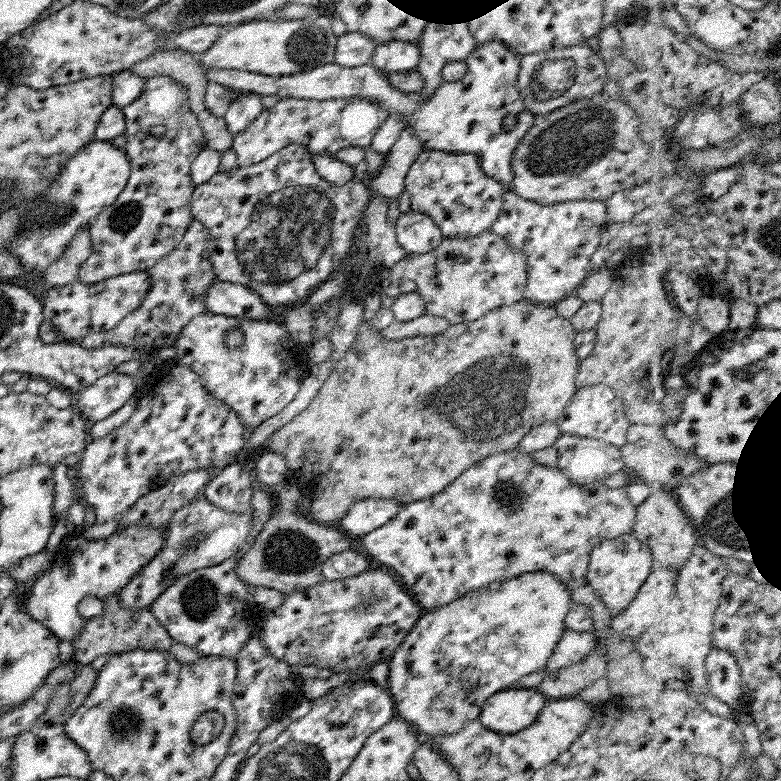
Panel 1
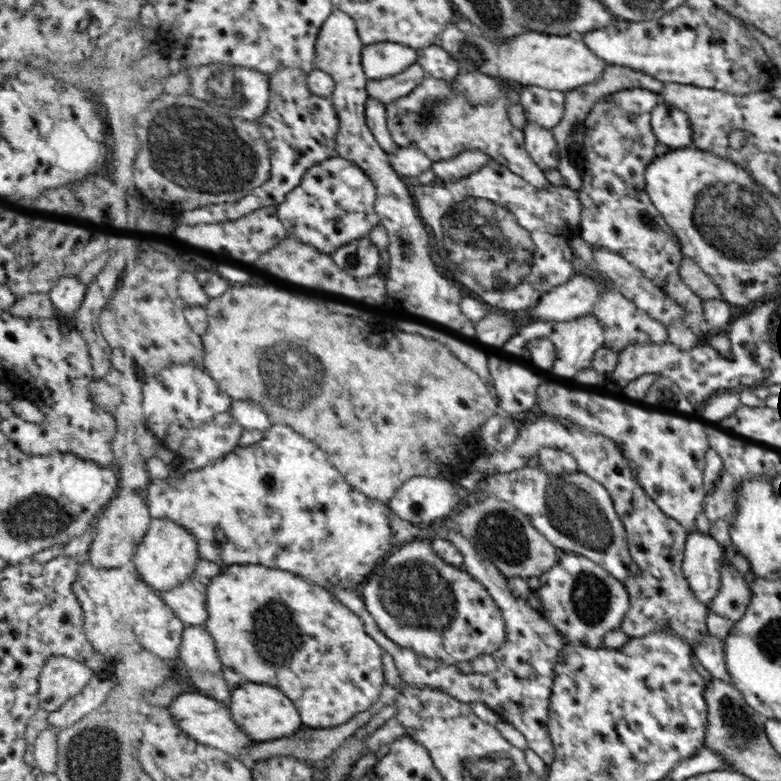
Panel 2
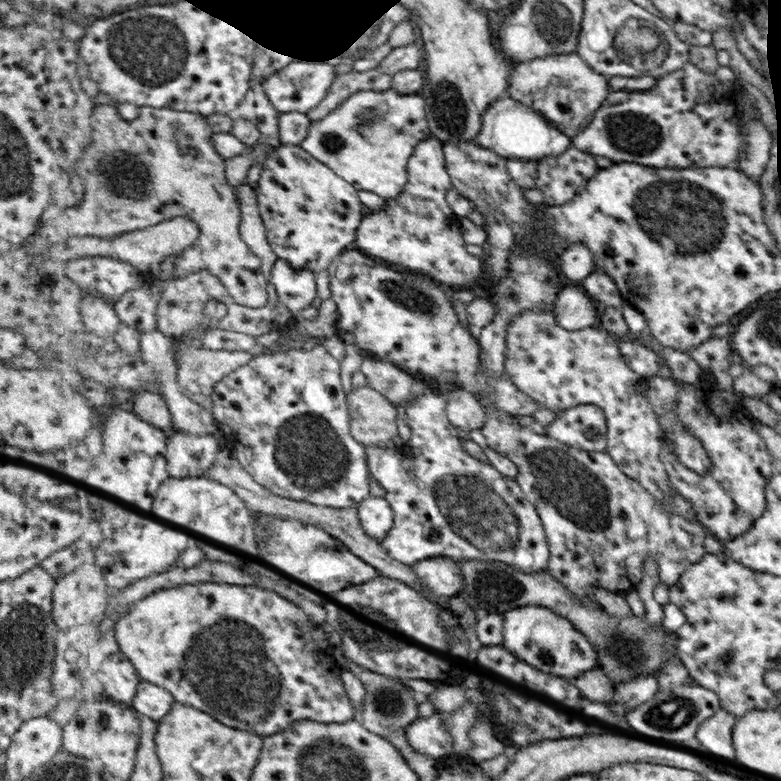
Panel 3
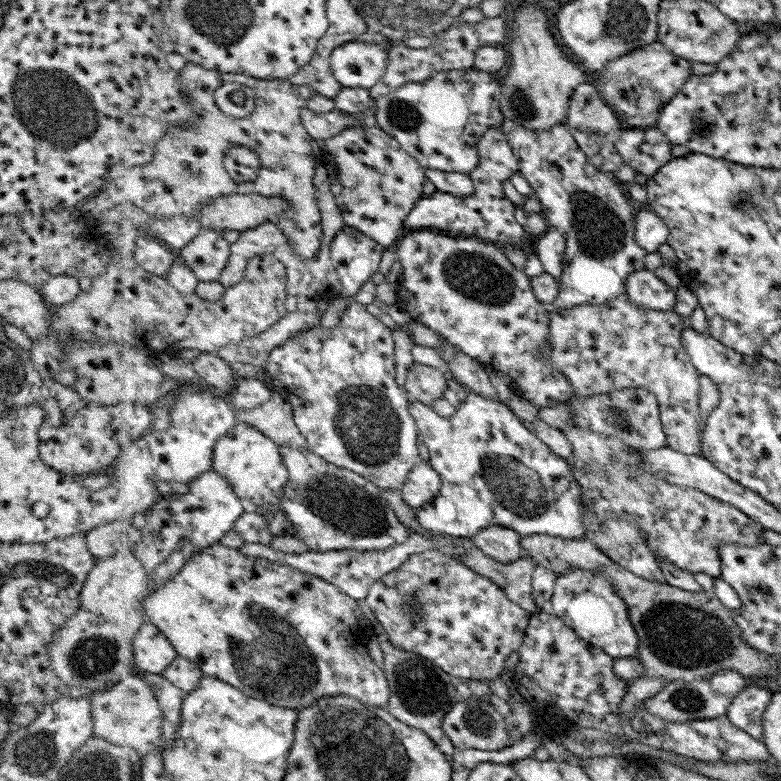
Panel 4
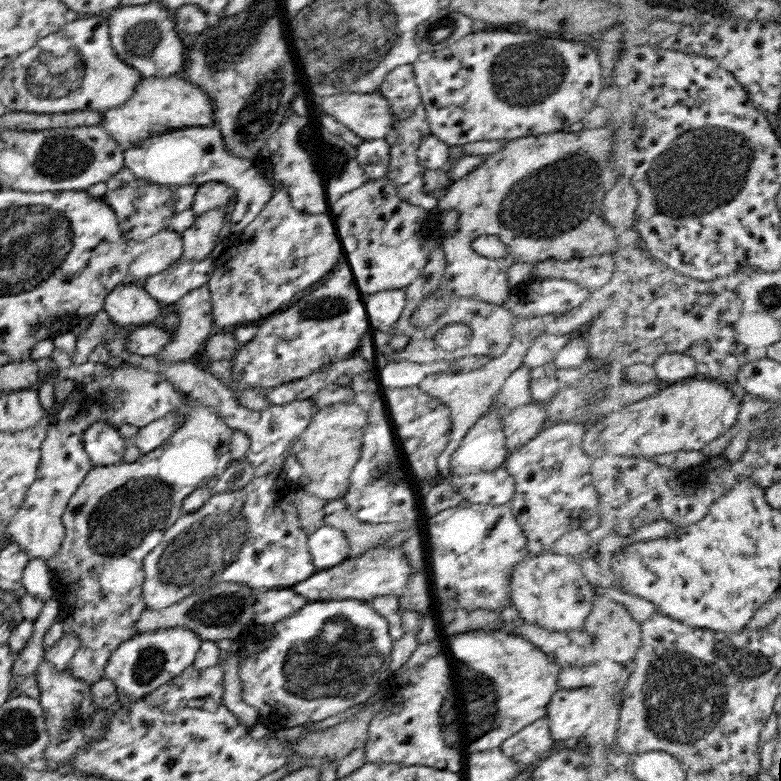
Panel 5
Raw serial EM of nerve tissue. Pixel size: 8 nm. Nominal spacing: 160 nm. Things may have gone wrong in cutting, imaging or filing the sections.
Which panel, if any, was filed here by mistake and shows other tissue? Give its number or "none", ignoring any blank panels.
none

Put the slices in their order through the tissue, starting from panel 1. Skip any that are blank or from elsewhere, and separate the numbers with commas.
1, 2, 5, 3, 4

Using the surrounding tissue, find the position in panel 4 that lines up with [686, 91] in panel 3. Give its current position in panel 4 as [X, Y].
[756, 84]

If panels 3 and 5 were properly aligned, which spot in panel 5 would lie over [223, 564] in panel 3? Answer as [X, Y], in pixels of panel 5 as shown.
[456, 611]

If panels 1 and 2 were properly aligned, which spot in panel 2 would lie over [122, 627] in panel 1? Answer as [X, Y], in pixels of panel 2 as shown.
[661, 619]

